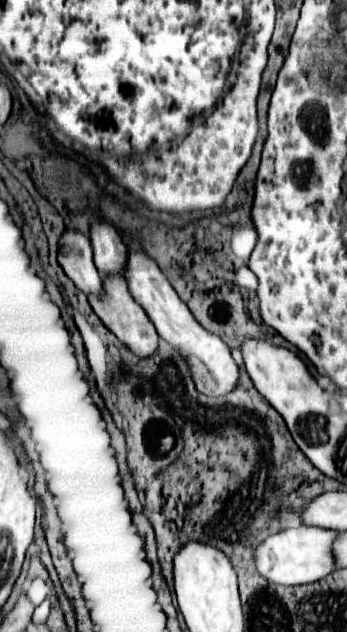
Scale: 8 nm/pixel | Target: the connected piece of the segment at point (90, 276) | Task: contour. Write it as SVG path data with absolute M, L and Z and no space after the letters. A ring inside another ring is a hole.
M66 231L64 237L60 239L58 263L64 269L64 273L72 279L76 289L80 289L86 297L90 295L98 297L104 293L104 281L94 267L88 237L76 231Z

